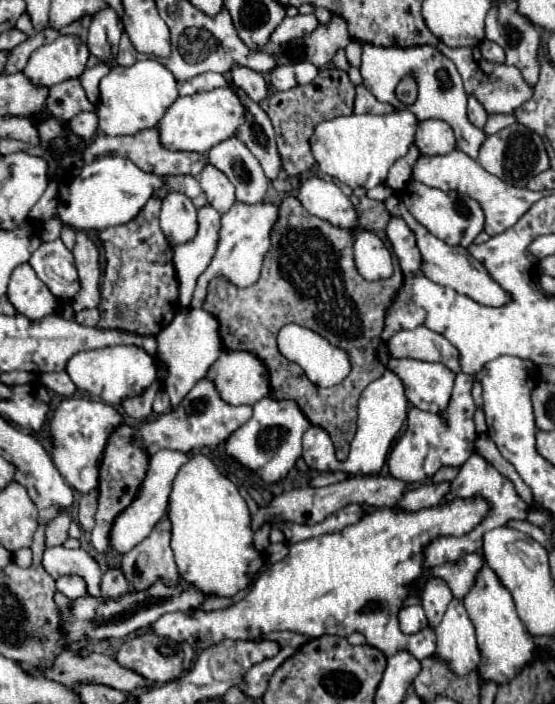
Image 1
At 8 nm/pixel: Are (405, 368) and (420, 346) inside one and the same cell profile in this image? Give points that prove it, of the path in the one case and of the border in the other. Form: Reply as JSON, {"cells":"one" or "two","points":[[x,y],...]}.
{"cells":"two","points":[[387,348],[390,354],[393,354],[393,357],[408,357],[420,359],[421,361],[443,363],[443,365],[446,365],[456,374]]}

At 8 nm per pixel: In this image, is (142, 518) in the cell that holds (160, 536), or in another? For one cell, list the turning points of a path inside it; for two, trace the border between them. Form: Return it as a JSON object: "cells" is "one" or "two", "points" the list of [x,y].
{"cells":"two","points":[[123,554],[128,553],[137,543],[148,537],[153,527],[167,514]]}

